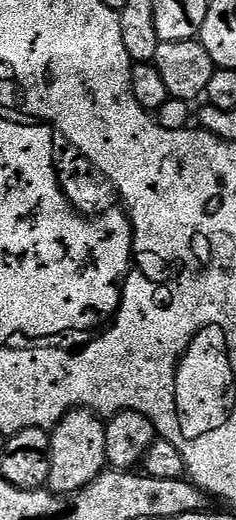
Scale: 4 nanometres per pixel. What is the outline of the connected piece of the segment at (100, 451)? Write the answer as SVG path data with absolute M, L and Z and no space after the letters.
M72 409L70 412L63 415L61 421L54 426L52 432L50 433L50 480L48 482L48 488L52 493L75 493L80 491L84 486L92 484L92 482L103 473L107 468L106 455L105 455L105 429L103 418L98 418L99 414L92 409Z

